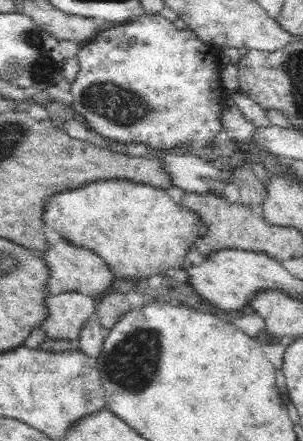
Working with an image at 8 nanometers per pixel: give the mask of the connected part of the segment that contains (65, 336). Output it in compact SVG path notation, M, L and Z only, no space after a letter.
M78 292L48 294L45 307L49 316L41 326L46 336L55 340L77 340L87 320L95 316L96 298Z

